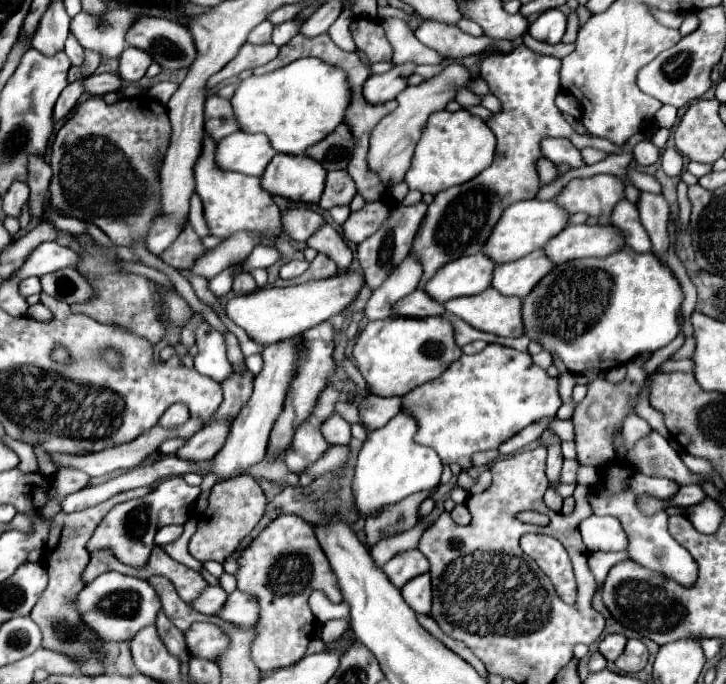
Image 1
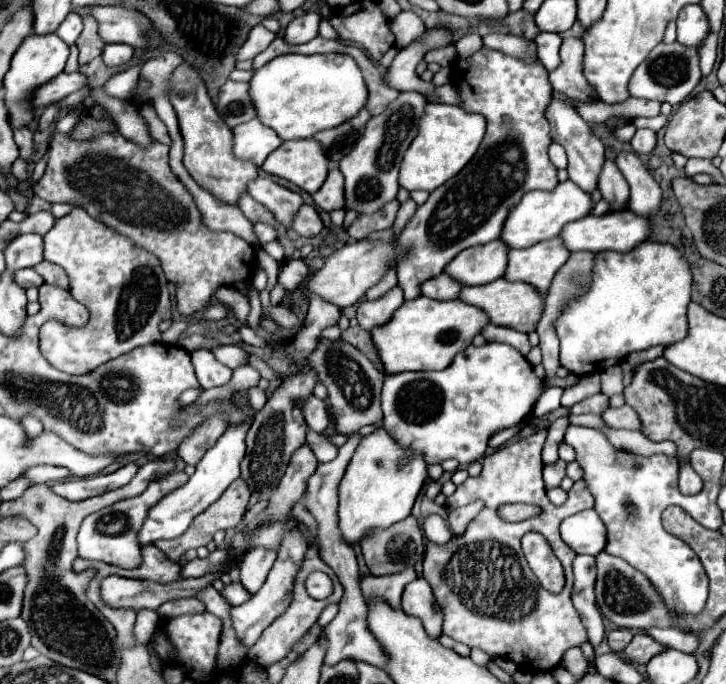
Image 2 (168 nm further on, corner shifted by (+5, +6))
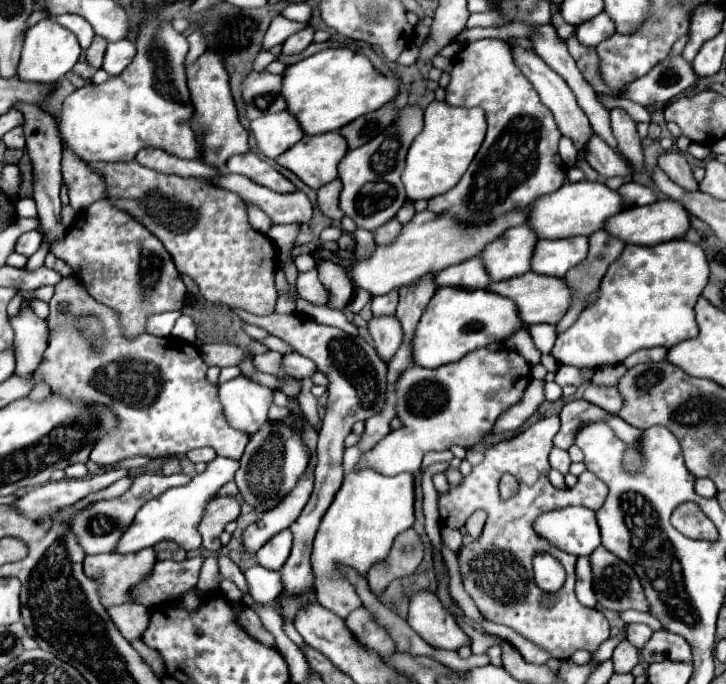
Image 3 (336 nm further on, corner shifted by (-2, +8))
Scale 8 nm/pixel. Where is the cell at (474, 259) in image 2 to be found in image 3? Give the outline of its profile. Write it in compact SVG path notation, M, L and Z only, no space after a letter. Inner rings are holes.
M521 224L505 230L505 234L489 242L481 250L479 258L483 260L483 266L491 280L507 280L529 270L529 260L535 244L537 236L531 226Z

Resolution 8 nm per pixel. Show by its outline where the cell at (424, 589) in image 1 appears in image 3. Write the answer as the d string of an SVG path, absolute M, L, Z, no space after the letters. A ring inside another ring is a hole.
M429 590L411 596L407 622L433 648L457 650L469 642L469 636L457 626L453 614L449 614L439 596Z

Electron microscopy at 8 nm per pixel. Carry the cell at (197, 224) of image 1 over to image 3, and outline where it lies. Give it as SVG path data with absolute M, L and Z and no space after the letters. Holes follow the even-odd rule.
M191 32L191 34L187 36L187 42L189 42L189 52L187 52L187 56L185 56L185 66L189 66L189 62L195 62L195 60L207 50L205 38L203 38L201 32Z

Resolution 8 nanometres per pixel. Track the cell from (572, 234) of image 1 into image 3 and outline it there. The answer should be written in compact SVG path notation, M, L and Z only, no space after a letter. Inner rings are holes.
M663 200L647 206L625 208L623 212L605 220L605 226L603 226L607 234L621 238L625 244L639 244L639 246L653 246L653 244L681 238L687 232L687 228L689 228L689 212L675 200Z

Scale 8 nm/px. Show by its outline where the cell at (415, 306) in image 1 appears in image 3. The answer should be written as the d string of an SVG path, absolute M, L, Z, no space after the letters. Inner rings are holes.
M469 258L461 264L453 264L435 276L437 286L453 286L453 288L469 288L469 290L485 288L489 282L491 280L479 258Z

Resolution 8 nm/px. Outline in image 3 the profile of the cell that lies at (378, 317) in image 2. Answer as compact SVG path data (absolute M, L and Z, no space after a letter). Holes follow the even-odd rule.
M373 316L367 324L369 334L375 342L375 348L379 352L379 356L389 362L391 356L397 352L397 348L401 346L401 324L397 322L397 316Z

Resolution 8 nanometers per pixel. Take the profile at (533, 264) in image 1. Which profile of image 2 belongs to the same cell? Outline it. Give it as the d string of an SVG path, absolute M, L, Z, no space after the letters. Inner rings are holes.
M560 238L538 242L522 250L510 250L506 278L514 282L528 282L546 294L554 274L566 264L570 250Z

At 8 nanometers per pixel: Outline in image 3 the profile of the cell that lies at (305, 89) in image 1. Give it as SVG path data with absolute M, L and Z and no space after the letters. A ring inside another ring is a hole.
M349 48L321 50L287 66L281 74L281 94L287 102L287 112L297 118L309 136L339 130L355 118L375 112L395 98L397 88L397 80L379 74L363 54Z

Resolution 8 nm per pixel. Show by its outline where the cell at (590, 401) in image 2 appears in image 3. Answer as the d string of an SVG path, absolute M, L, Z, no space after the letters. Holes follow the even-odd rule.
M615 364L615 366L603 366L599 370L595 370L591 382L597 386L617 386L619 378L625 374L625 366L623 364Z

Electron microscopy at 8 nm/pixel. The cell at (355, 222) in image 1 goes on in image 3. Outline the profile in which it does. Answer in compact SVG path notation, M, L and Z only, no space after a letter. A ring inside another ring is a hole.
M391 218L389 222L385 222L377 230L373 230L373 238L375 238L377 244L387 244L387 242L391 242L399 234L399 230L401 230L399 220L397 218Z

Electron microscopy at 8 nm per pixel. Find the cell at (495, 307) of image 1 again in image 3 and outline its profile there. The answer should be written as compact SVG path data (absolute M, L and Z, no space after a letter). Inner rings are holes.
M525 272L521 276L509 278L509 280L501 280L501 282L491 282L487 286L487 290L495 292L495 294L503 294L509 300L513 300L517 304L517 312L519 318L525 326L531 324L557 324L561 320L561 316L567 312L569 302L571 302L571 290L567 288L563 278L553 278L553 276L541 276L535 272Z

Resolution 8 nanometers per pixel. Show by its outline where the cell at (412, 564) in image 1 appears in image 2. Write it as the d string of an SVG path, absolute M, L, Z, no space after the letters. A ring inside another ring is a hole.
M408 568L406 572L398 572L394 576L366 576L362 578L362 596L368 598L382 598L388 606L400 608L400 596L404 592L404 586L408 582L416 580L414 568Z

